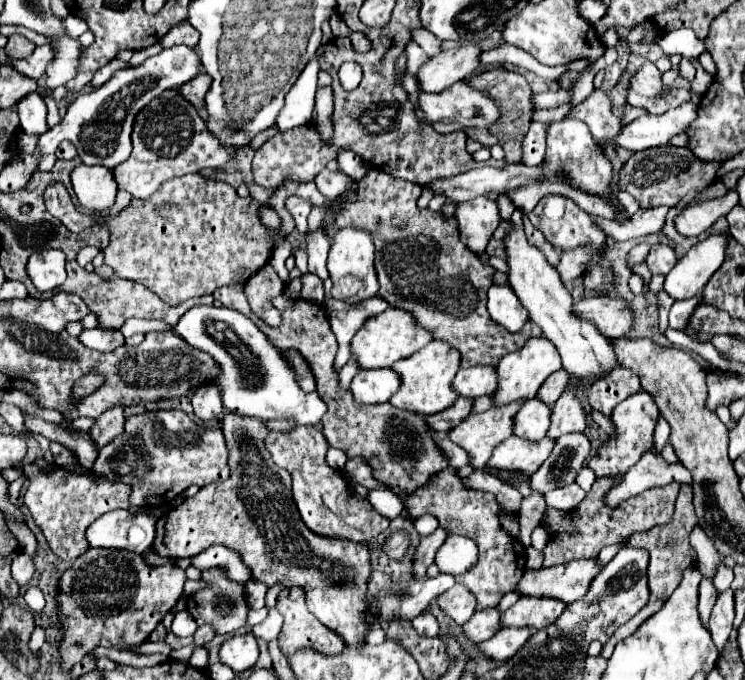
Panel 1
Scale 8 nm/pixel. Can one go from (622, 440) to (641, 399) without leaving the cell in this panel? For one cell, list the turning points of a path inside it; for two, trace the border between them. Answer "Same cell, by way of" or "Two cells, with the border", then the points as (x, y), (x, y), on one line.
Same cell, by way of (626, 437), (636, 410)

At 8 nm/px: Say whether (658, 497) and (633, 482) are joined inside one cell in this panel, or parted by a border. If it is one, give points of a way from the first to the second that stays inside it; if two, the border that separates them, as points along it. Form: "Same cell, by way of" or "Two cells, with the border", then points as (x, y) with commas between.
Two cells, with the border (618, 505), (620, 502), (630, 498), (630, 496), (641, 494), (652, 488), (667, 486), (672, 482), (677, 482), (681, 485)

